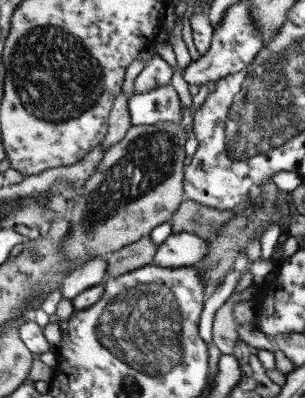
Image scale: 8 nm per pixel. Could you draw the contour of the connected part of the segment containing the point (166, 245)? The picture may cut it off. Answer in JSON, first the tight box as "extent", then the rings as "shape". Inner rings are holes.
{"extent":[154,234,208,268],"shape":[[[172,234],[160,246],[154,266],[166,268],[189,268],[199,264],[208,252],[207,240],[190,234]]]}

